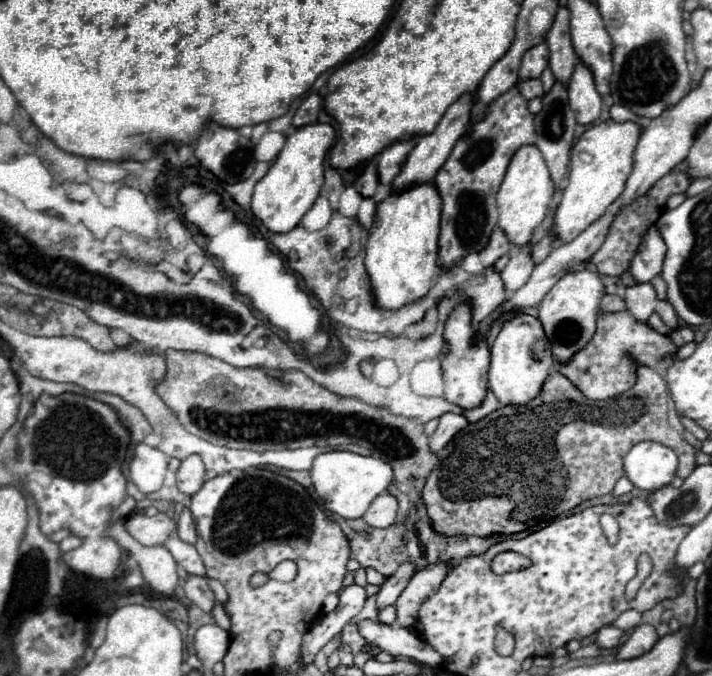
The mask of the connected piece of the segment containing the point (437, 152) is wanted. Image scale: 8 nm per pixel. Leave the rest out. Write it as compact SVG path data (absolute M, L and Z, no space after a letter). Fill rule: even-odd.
M464 94L458 102L454 102L444 118L442 118L442 124L436 126L436 130L428 136L420 136L416 142L414 142L414 148L410 150L400 174L394 178L392 182L392 190L394 192L402 192L410 186L416 186L416 184L426 184L426 182L432 182L434 180L434 174L436 170L442 166L442 162L446 162L446 158L450 156L450 150L452 146L464 136L466 128L470 126L470 108L472 108L472 96L470 94Z

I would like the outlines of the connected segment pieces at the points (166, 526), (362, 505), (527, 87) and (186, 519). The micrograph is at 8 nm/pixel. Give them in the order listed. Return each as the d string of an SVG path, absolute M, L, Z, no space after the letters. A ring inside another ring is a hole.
M134 512L126 518L126 530L144 546L162 546L166 538L176 534L176 522L170 514L156 514L148 518Z
M324 452L314 460L314 466L310 470L312 484L318 492L318 496L324 500L324 506L338 514L340 518L360 518L368 510L370 502L388 492L390 482L394 480L394 468L374 456L360 456L354 452Z
M538 78L534 80L524 80L518 84L518 90L520 94L526 98L526 100L532 100L532 98L542 98L544 90L542 90L542 82Z
M184 508L180 512L180 518L178 518L178 536L188 542L188 544L196 544L196 530L194 530L194 520L192 520L192 514L188 508Z

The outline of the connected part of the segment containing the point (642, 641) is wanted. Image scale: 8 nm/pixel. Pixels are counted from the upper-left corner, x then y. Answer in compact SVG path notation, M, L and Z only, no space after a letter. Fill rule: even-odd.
M640 624L634 628L632 636L622 644L622 648L618 650L618 658L620 660L630 660L630 658L638 658L642 654L646 654L648 650L652 650L652 646L658 642L658 634L656 628L650 624Z

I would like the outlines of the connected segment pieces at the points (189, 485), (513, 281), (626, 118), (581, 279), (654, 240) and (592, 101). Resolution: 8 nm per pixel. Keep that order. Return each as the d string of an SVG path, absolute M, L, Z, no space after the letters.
M196 454L184 458L180 470L176 472L176 478L178 478L178 490L180 492L190 494L190 496L196 494L206 480L206 470L204 470L202 458Z
M528 244L528 246L520 248L520 252L514 258L510 258L506 268L500 272L504 288L508 292L518 290L520 286L524 286L528 282L532 270L534 270L534 262L530 258L530 244Z
M612 106L610 116L614 122L640 122L640 118L636 114L630 114L630 110L626 110L624 106Z
M590 270L568 272L544 296L538 308L538 320L542 322L544 334L552 346L552 354L560 364L568 364L570 358L592 340L596 332L596 314L600 310L602 296L604 296L604 284L600 280L600 274Z
M654 226L646 232L636 256L630 262L630 274L634 276L636 284L650 282L654 276L660 274L664 254L666 254L666 244L662 242L662 238Z
M582 64L576 66L576 70L570 78L568 98L570 98L570 108L574 110L578 124L588 126L600 118L602 98L596 92L590 70L586 70L586 66L582 66Z

